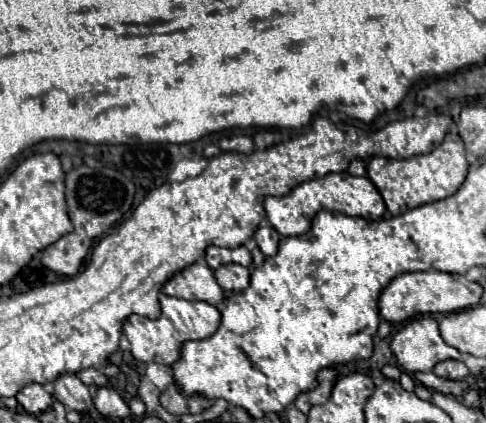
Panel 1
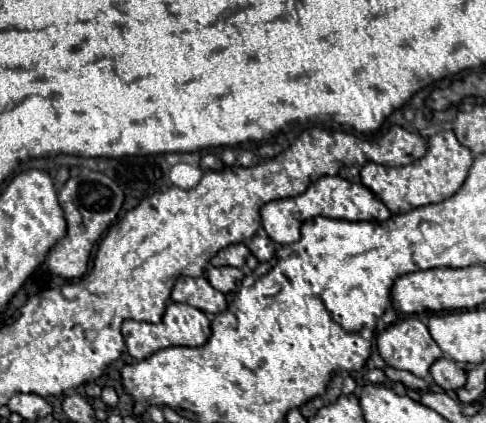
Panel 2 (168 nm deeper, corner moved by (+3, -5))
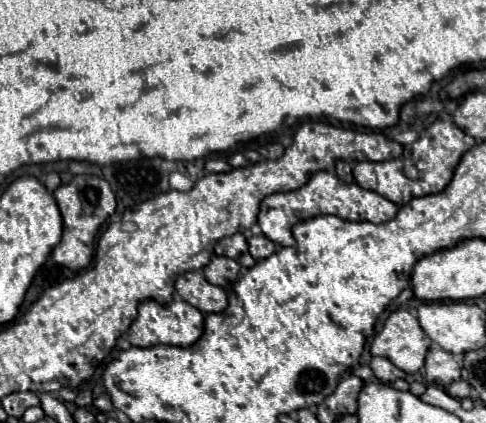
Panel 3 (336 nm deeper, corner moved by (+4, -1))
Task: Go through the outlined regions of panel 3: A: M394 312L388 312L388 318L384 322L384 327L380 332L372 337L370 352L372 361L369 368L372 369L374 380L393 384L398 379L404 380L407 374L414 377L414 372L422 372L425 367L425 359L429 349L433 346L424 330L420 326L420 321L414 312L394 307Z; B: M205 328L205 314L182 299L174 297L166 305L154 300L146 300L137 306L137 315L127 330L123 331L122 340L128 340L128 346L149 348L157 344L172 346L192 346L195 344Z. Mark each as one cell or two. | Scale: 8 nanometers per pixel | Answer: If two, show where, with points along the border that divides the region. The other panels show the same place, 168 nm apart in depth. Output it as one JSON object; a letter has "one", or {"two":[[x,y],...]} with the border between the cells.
{"A":{"two":[[372,357],[387,357],[407,373]]},"B":"one"}

